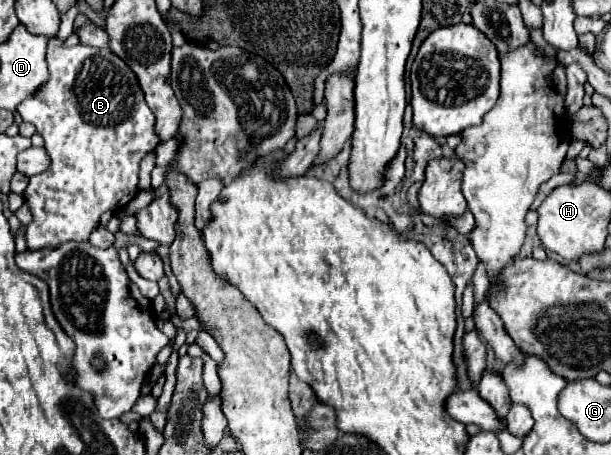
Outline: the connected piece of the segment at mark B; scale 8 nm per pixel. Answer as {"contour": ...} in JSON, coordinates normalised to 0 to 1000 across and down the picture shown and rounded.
{"contour":[[[83,84],[77,101],[77,141],[83,171],[61,211],[34,224],[28,246],[41,268],[51,268],[74,308],[83,343],[83,365],[47,391],[38,431],[51,457],[54,484],[41,497],[44,549],[97,545],[106,532],[142,532],[162,497],[162,475],[178,462],[205,457],[224,426],[227,356],[257,325],[250,290],[250,246],[244,242],[234,198],[205,132],[178,105],[149,105],[139,97],[106,101],[103,88]]]}

